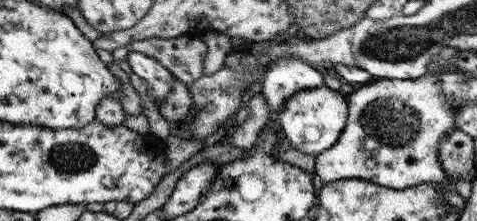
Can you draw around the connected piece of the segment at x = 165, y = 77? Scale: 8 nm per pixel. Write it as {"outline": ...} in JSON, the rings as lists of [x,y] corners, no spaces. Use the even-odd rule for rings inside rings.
{"outline":[[[127,51],[125,62],[130,71],[141,77],[149,88],[149,96],[155,101],[158,110],[161,101],[168,95],[172,85],[172,74],[163,65],[138,52]]]}

